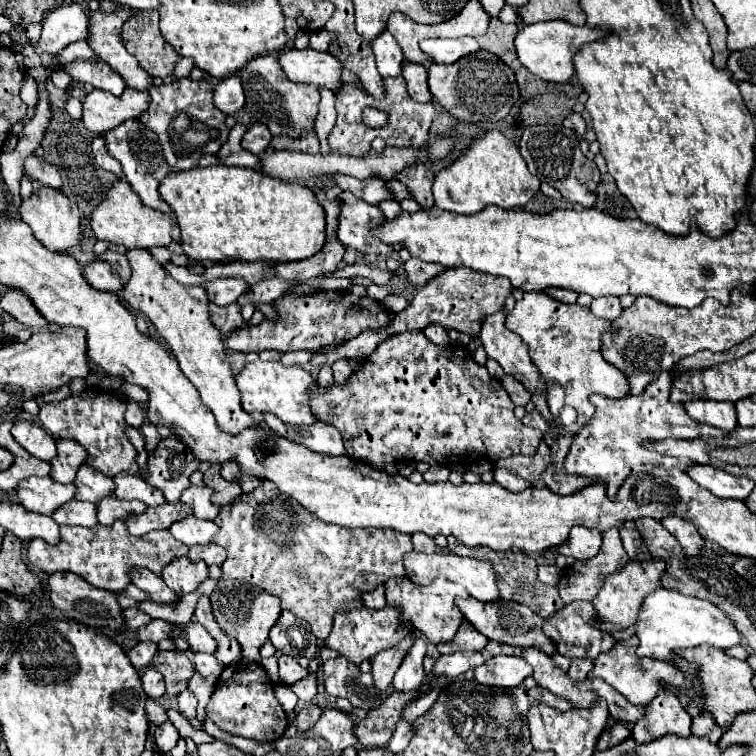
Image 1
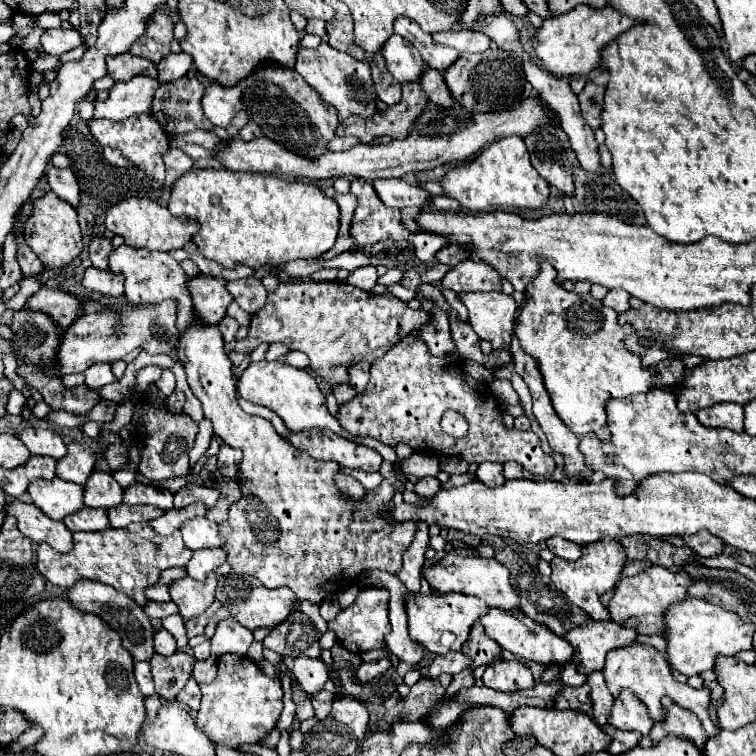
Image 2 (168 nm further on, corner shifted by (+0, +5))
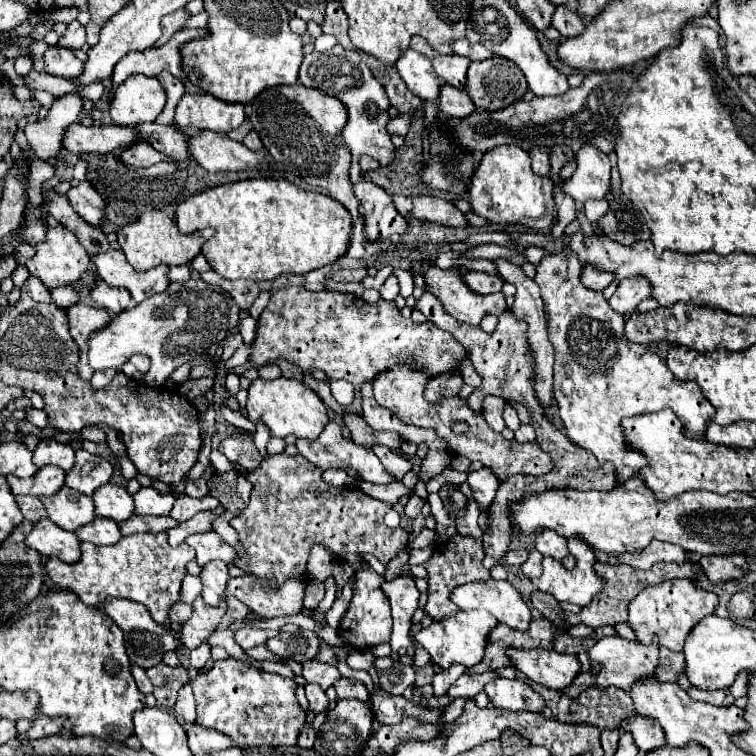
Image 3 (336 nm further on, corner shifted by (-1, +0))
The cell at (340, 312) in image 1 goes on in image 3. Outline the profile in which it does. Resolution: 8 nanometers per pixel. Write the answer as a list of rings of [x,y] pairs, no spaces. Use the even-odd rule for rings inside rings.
[[[285,287],[279,291],[271,293],[269,305],[263,309],[257,325],[257,337],[251,345],[251,355],[249,361],[255,367],[261,367],[265,363],[277,361],[277,359],[287,359],[291,363],[297,363],[305,373],[311,375],[311,369],[321,369],[327,375],[327,381],[319,381],[311,375],[311,381],[305,381],[307,387],[311,387],[329,409],[335,413],[361,413],[361,385],[365,381],[373,381],[381,371],[389,369],[391,365],[397,363],[407,363],[413,369],[425,371],[429,377],[447,373],[447,371],[457,371],[457,361],[467,357],[467,351],[461,343],[453,339],[453,335],[445,333],[439,329],[433,321],[425,323],[415,323],[413,319],[405,319],[397,305],[393,301],[377,301],[377,305],[365,303],[361,297],[351,295],[351,293],[339,293],[339,291],[307,291],[303,287]],[[331,379],[345,379],[353,383],[355,387],[355,401],[351,405],[339,405],[329,389]]]

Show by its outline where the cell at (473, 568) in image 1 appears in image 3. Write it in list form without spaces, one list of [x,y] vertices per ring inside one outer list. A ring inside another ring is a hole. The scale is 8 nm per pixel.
[[[489,579],[485,583],[465,583],[453,591],[451,599],[459,609],[485,609],[495,615],[499,623],[507,623],[521,631],[525,631],[531,621],[527,603],[509,581]]]

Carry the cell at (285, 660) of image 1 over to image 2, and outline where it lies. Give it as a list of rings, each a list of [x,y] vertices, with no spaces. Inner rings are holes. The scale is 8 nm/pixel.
[[[298,656],[288,662],[288,668],[294,672],[294,678],[308,690],[310,694],[322,690],[328,680],[328,666],[322,660],[312,660],[308,656]]]

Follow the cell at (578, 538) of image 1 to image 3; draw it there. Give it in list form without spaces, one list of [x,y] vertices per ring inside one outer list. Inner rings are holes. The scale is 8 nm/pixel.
[[[541,531],[541,533],[537,533],[535,549],[541,555],[549,555],[549,557],[553,557],[557,561],[563,561],[569,555],[569,551],[567,551],[567,539],[557,535],[555,531]]]

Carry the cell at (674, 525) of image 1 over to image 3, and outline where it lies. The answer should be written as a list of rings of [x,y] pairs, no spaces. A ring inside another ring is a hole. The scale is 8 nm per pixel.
[[[703,555],[699,557],[699,565],[705,569],[711,583],[739,579],[747,573],[745,555]]]

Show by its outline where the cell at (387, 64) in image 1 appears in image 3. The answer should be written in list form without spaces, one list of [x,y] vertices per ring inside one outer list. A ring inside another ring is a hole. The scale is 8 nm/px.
[[[407,49],[395,61],[395,69],[413,95],[431,101],[439,97],[441,79],[437,77],[431,61],[425,55],[417,53],[415,49]]]

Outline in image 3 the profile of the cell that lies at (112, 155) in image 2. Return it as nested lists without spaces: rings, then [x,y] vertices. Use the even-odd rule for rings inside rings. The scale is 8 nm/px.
[[[137,143],[133,147],[125,147],[121,153],[119,153],[119,159],[127,165],[133,165],[133,167],[151,167],[159,161],[169,161],[169,163],[175,163],[173,159],[169,159],[167,155],[155,151],[151,145],[147,143]]]

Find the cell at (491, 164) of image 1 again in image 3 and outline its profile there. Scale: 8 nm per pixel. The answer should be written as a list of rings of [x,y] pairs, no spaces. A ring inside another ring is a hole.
[[[517,145],[495,147],[487,151],[473,173],[469,185],[471,209],[493,223],[521,223],[531,229],[547,229],[555,217],[553,181],[549,177],[537,177],[531,171],[529,153]]]

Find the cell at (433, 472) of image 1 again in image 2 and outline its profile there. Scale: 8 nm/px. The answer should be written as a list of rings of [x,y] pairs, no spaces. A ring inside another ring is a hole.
[[[426,476],[426,478],[420,478],[414,486],[414,492],[422,498],[432,498],[434,494],[438,494],[440,490],[440,482],[434,478],[434,476]]]

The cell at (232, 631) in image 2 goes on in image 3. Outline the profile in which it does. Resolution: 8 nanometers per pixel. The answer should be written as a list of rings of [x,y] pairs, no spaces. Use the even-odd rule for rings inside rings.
[[[239,629],[235,631],[235,641],[239,647],[243,647],[245,651],[251,647],[257,647],[261,643],[265,643],[269,637],[275,637],[277,631],[263,631],[263,629]]]

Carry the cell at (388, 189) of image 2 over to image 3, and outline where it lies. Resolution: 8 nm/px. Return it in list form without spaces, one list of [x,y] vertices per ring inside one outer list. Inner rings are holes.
[[[415,195],[409,197],[413,201],[413,209],[409,211],[409,217],[423,219],[423,221],[433,221],[433,223],[443,223],[451,227],[463,227],[467,225],[465,215],[449,201],[433,195]]]

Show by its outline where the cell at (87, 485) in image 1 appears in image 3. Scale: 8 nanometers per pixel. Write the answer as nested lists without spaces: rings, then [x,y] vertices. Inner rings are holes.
[[[107,483],[105,487],[99,487],[91,495],[91,499],[95,503],[95,515],[99,517],[107,517],[121,523],[129,515],[133,515],[133,499],[121,485]]]

